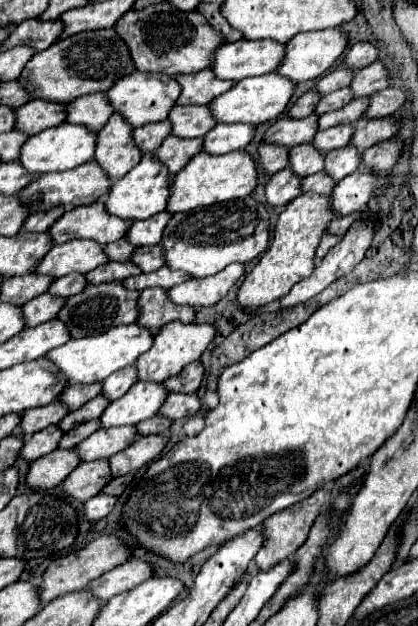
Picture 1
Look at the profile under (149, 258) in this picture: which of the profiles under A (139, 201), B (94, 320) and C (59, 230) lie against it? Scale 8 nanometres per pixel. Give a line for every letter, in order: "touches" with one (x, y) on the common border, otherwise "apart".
A: apart
B: apart
C: apart

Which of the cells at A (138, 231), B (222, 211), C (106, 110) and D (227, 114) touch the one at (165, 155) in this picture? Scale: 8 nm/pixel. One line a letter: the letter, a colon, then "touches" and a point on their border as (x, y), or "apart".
A: apart
B: apart
C: apart
D: apart

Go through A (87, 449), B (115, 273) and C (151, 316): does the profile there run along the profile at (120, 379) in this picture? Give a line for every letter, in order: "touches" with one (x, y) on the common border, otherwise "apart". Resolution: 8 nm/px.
A: apart
B: apart
C: apart

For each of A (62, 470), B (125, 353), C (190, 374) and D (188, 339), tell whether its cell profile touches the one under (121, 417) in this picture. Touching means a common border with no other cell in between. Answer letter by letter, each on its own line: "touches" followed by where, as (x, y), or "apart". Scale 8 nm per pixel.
A: apart
B: apart
C: touches (167, 387)
D: touches (152, 380)

